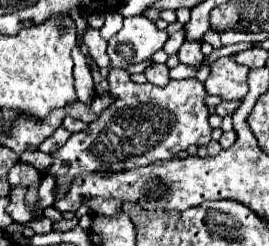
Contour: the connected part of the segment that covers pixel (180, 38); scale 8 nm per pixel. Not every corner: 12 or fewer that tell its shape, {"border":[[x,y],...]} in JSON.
{"border":[[185,29],[167,39],[167,55],[175,55],[185,41]]}

